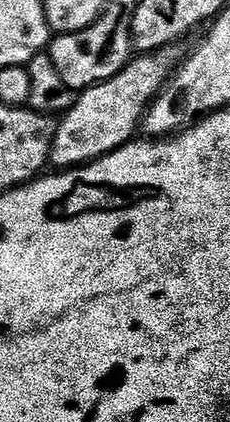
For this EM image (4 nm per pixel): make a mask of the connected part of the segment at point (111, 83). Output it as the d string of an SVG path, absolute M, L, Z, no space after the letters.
M181 46L163 47L153 53L142 53L131 58L130 64L116 77L89 87L75 98L72 109L59 118L50 150L50 163L58 169L81 167L94 159L112 153L135 138L146 110L170 82L177 66L184 58Z

